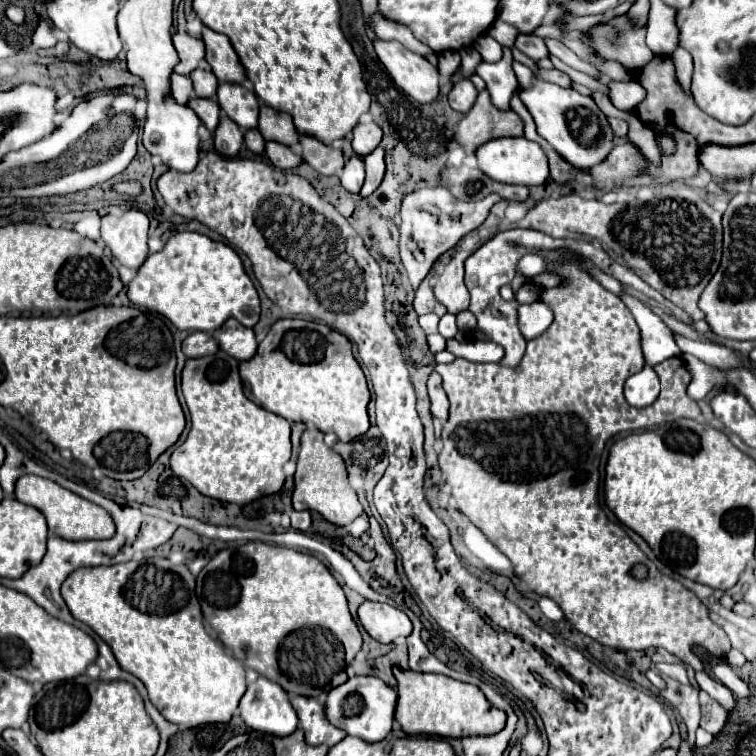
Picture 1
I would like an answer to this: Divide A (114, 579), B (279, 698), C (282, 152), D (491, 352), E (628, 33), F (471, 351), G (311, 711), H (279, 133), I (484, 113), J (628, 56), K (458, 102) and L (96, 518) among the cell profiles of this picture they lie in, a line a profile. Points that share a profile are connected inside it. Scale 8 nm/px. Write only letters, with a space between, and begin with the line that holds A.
A
B
C
D F
E J
G
H
I
K
L

